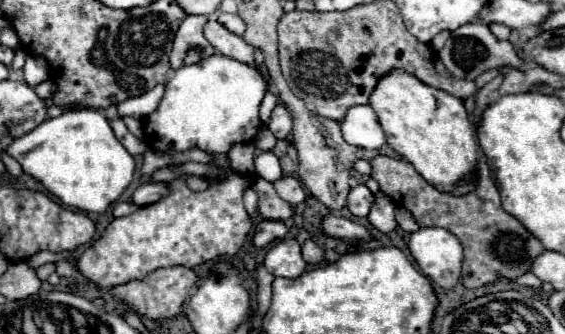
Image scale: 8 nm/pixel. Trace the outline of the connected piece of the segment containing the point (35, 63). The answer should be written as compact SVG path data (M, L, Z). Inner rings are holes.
M29 55L23 67L23 75L25 75L25 83L31 87L37 87L39 83L49 79L49 67L47 67L47 59L43 57L35 57Z

